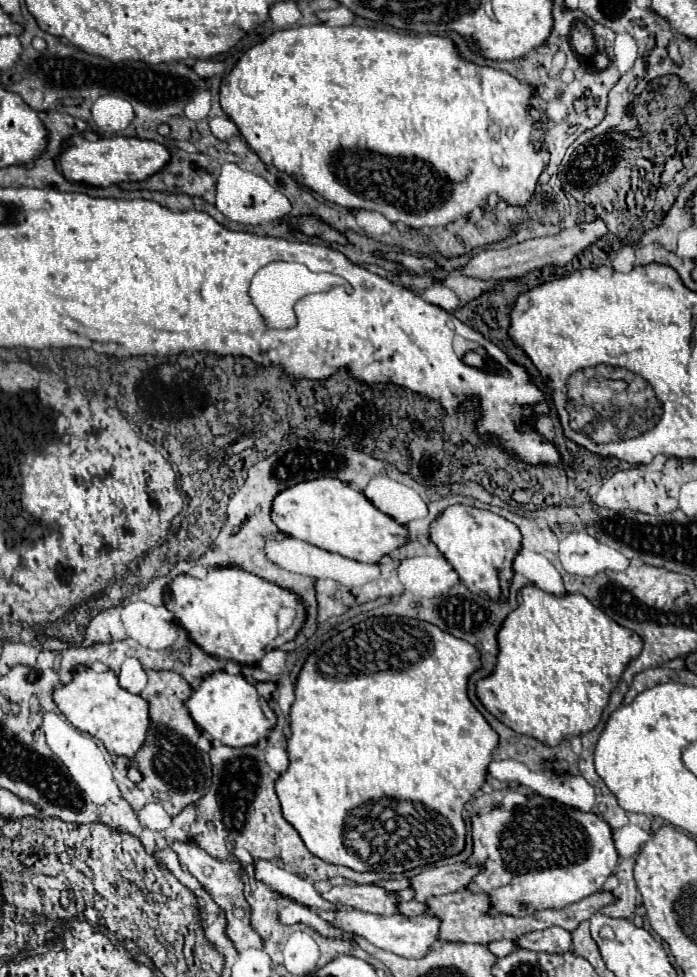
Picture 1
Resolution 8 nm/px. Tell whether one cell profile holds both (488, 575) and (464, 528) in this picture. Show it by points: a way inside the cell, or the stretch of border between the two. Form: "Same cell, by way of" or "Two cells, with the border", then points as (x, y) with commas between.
Same cell, by way of (476, 563)

